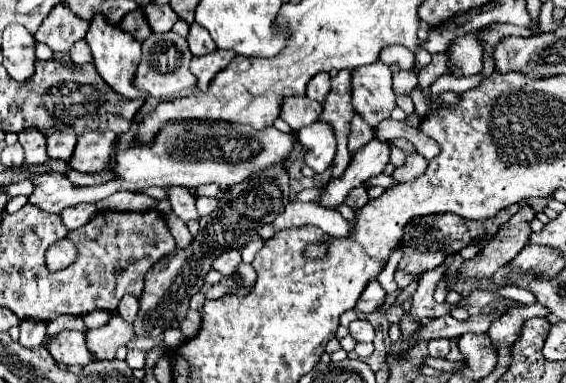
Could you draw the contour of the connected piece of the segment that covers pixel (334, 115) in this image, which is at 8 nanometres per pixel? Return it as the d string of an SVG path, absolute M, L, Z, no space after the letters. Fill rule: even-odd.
M341 70L335 78L331 78L331 90L323 102L321 122L329 124L337 138L337 154L331 166L331 176L341 176L349 166L351 154L347 148L349 122L355 110L351 106L351 70Z

